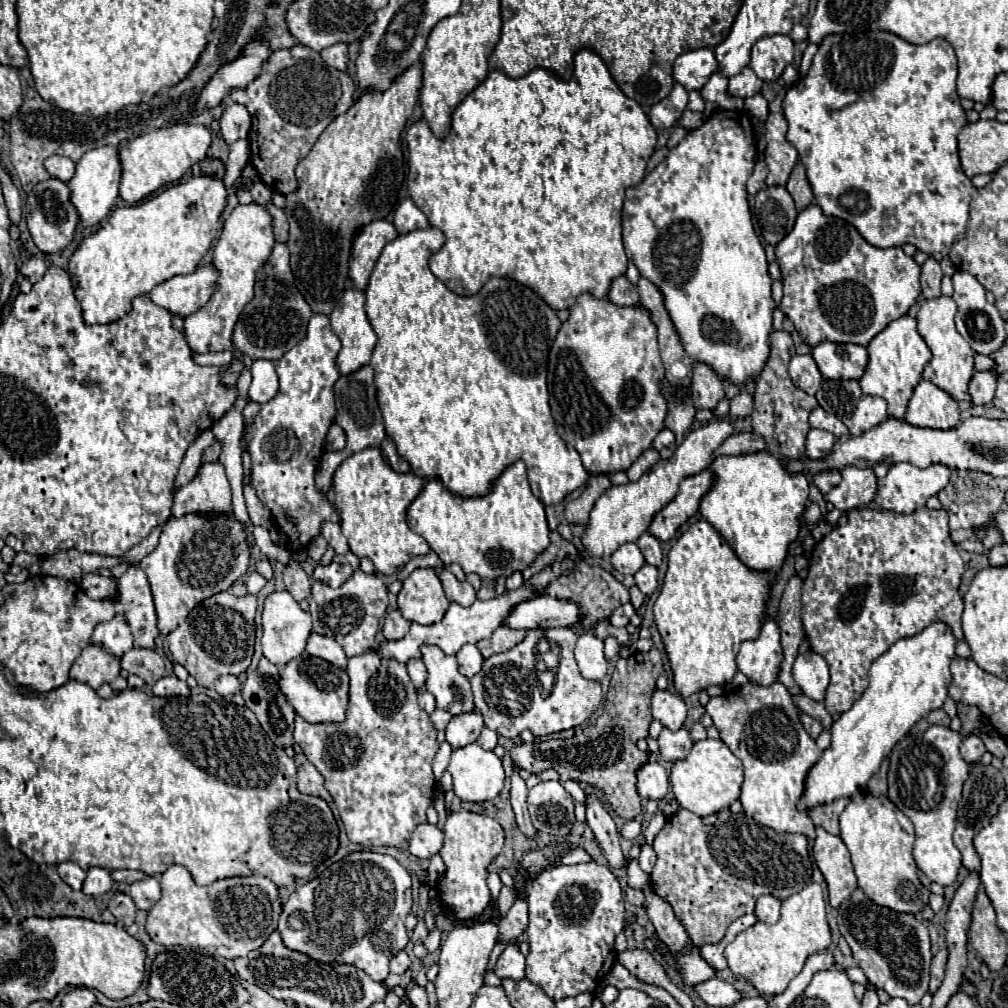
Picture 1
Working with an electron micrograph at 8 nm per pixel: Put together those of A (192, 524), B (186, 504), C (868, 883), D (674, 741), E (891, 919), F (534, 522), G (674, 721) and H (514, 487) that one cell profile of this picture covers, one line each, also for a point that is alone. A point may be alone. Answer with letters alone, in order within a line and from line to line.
A
B
C
D
E
F H
G

